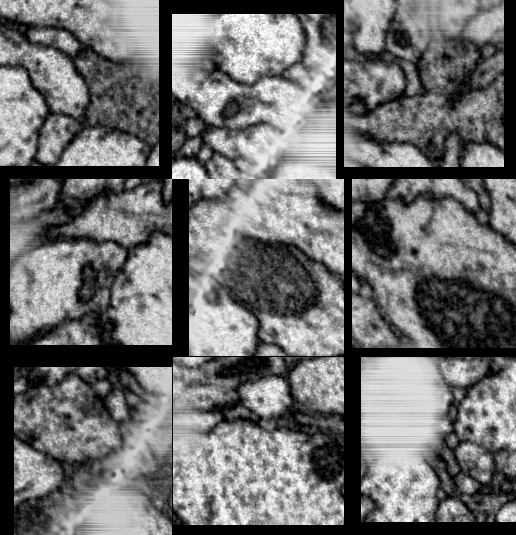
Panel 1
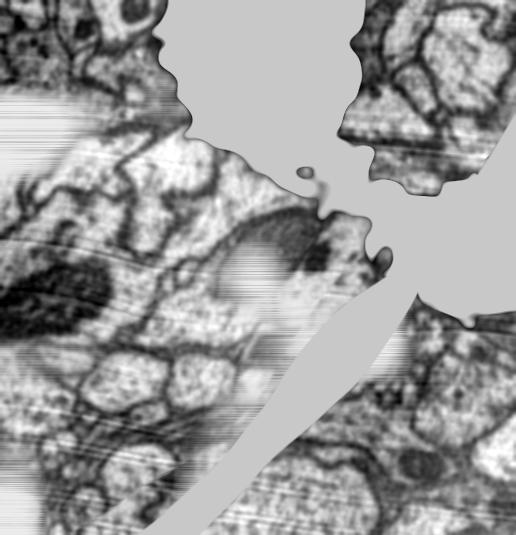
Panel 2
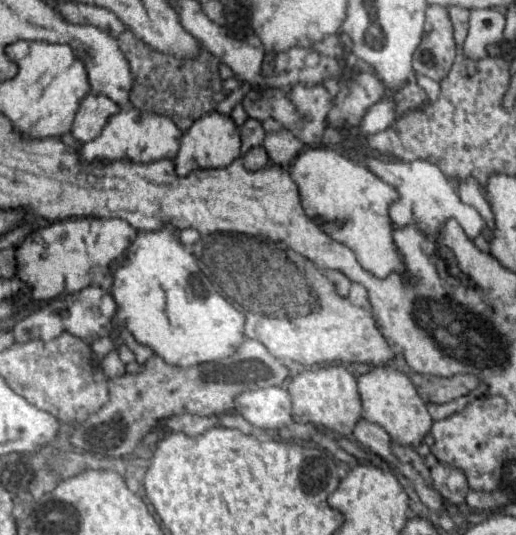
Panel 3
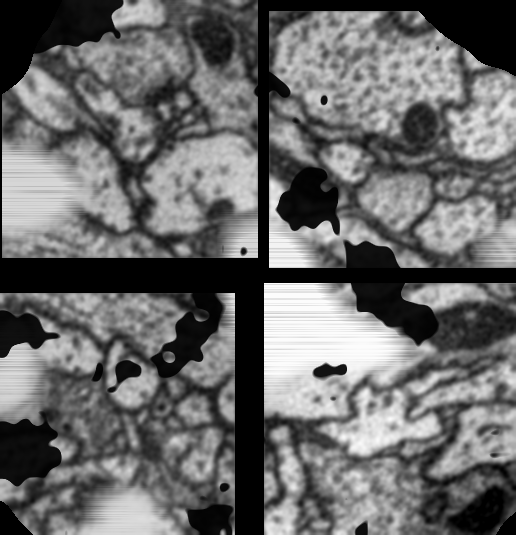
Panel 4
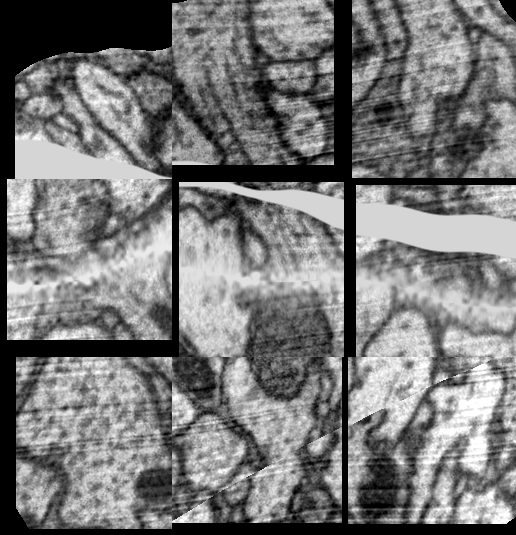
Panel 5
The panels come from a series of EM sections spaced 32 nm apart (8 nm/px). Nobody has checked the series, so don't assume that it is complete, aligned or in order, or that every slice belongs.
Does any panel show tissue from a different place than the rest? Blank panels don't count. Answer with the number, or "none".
none

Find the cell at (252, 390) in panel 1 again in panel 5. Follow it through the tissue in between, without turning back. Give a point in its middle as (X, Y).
(174, 412)

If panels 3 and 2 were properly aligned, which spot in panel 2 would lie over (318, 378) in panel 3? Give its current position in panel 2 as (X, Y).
(206, 364)

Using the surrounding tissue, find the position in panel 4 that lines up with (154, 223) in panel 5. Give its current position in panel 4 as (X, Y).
(172, 146)

